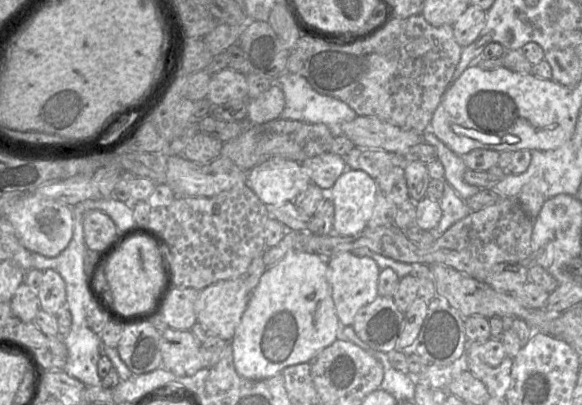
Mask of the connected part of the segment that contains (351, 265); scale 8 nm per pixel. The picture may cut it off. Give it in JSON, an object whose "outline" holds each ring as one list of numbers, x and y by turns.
{"outline":[[341,252,327,259,327,279,337,316,342,326,352,326,360,308,375,300,378,294,380,268,370,257,357,256,353,252]]}

